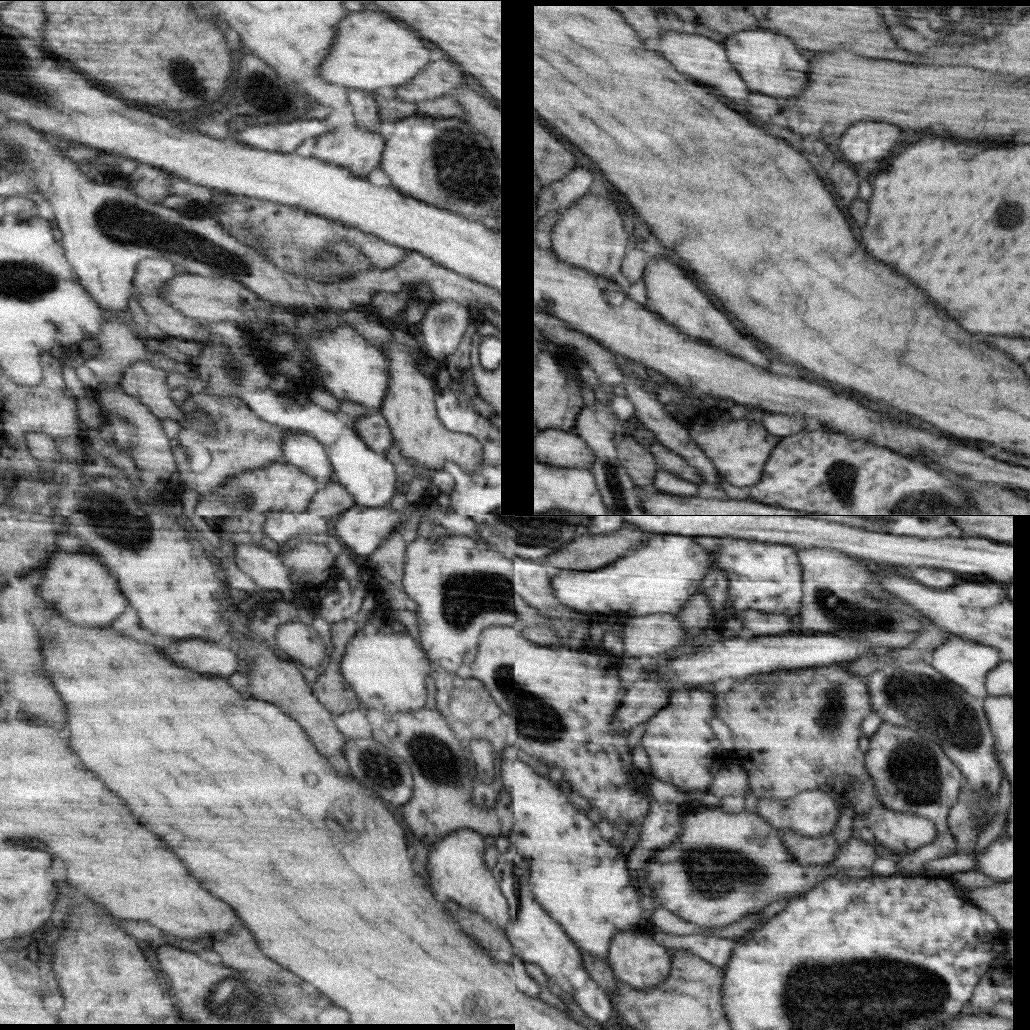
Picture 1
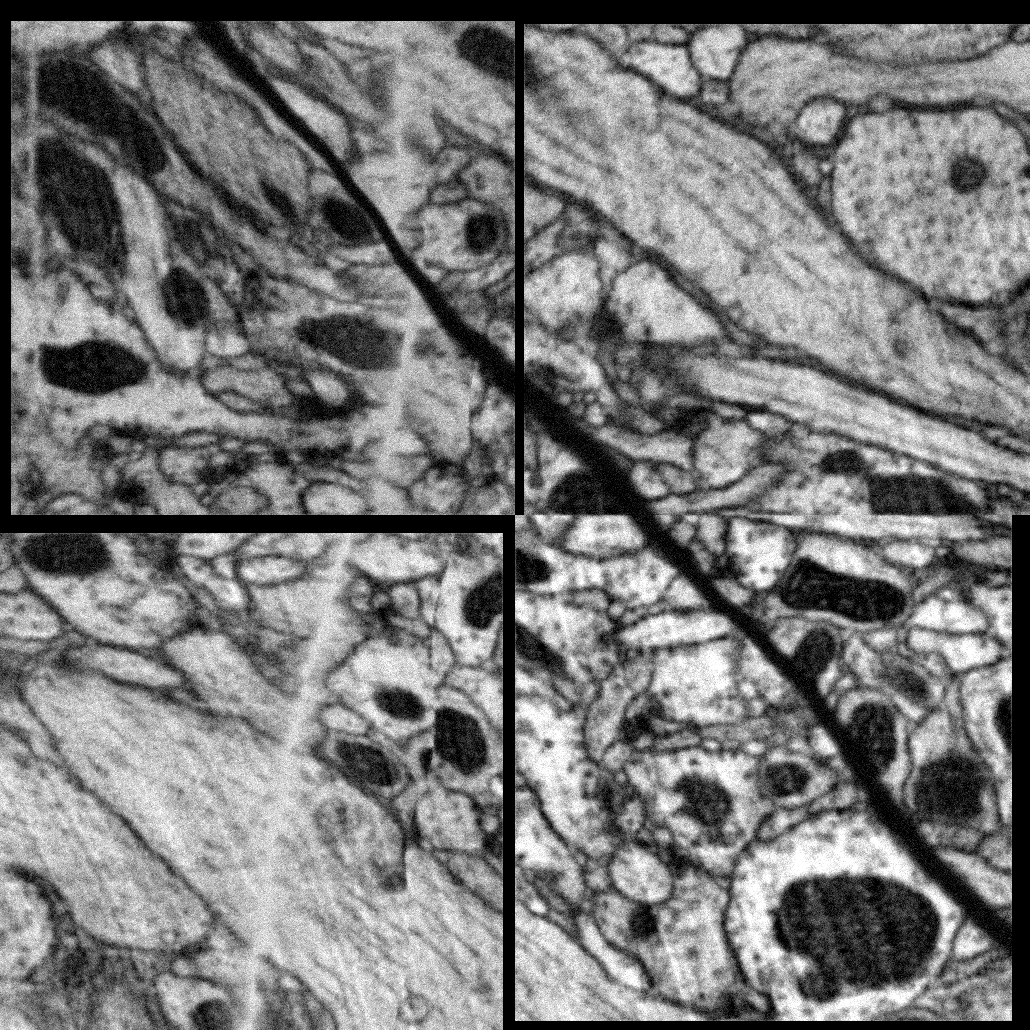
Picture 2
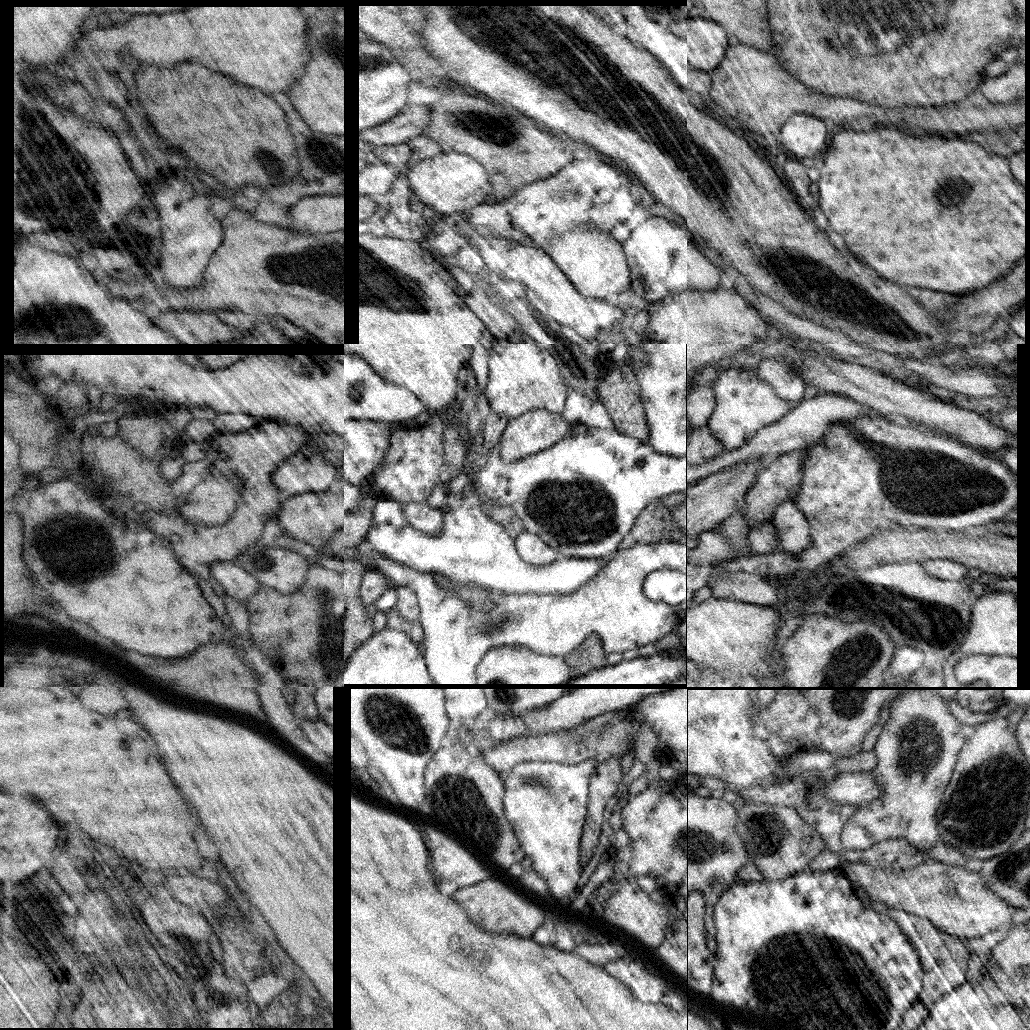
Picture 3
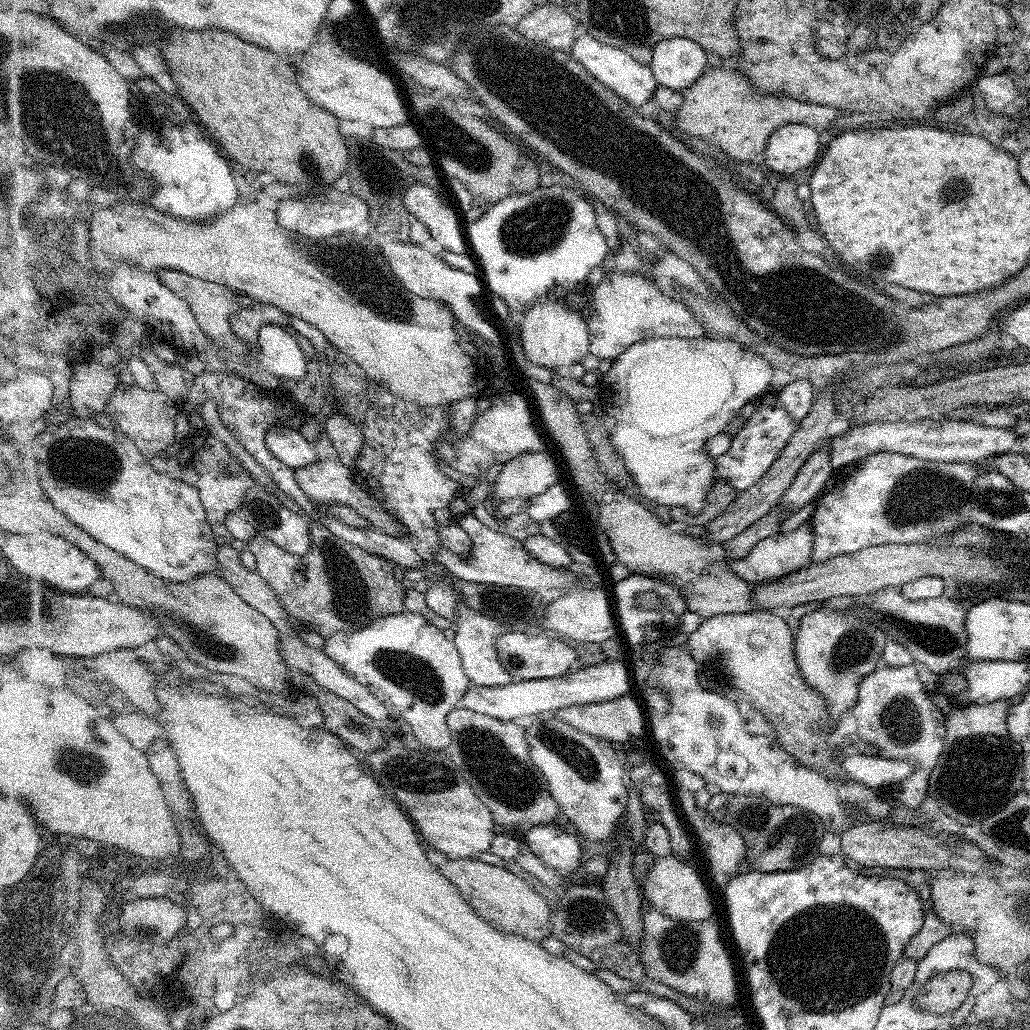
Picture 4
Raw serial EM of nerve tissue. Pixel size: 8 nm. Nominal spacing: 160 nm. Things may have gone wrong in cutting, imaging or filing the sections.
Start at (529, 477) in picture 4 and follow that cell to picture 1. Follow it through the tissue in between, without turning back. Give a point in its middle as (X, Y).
(562, 450)

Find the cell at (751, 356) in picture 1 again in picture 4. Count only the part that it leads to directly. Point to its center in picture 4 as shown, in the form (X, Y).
(624, 312)

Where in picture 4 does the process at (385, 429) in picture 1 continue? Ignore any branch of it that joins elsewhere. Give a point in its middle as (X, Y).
(347, 436)

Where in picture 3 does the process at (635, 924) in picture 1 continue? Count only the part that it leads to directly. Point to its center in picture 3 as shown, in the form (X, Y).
(551, 805)

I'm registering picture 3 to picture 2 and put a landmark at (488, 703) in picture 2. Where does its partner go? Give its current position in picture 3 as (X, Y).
(482, 757)

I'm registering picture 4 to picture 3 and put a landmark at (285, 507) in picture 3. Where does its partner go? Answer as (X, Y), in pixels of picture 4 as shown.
(290, 475)

